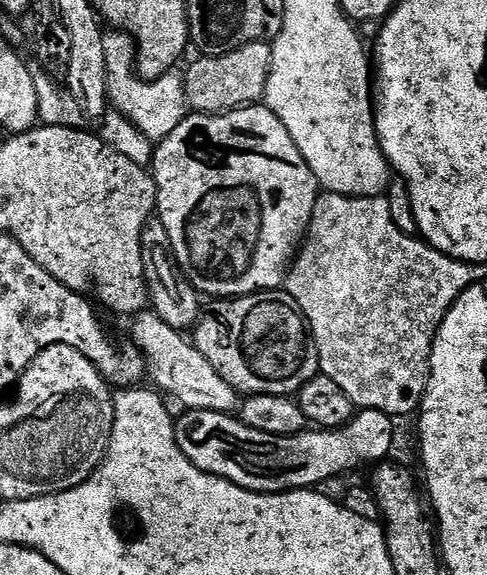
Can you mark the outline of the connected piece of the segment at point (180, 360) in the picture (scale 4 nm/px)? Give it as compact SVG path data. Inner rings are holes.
M153 311L138 314L134 321L136 341L134 344L139 352L147 358L150 380L155 380L154 384L172 402L174 402L173 400L180 401L184 410L196 409L197 411L238 414L241 408L239 390L229 383L225 383L225 379L221 379L221 375L217 375L213 363L209 363L209 359L205 359L205 355L201 355L201 351L195 348L188 338L186 341L183 338L186 336L180 330L169 327L169 323L165 323L165 319L161 319Z

